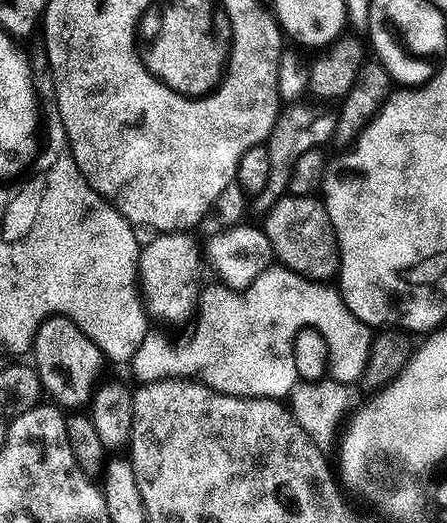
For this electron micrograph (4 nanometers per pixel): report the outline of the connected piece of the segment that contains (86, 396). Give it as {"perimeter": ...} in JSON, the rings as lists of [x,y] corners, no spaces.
{"perimeter":[[[57,316],[46,318],[34,335],[33,354],[32,365],[38,371],[43,391],[51,403],[70,412],[78,412],[90,406],[100,382],[98,377],[102,374],[104,359],[100,348],[96,348],[96,344],[92,344],[92,340],[88,340],[88,336],[84,336],[84,332],[72,324],[72,320]]]}

